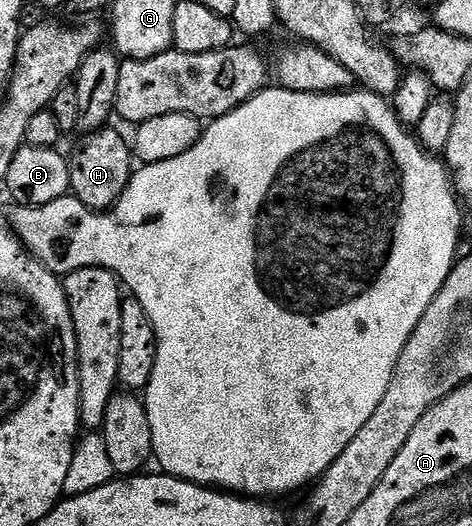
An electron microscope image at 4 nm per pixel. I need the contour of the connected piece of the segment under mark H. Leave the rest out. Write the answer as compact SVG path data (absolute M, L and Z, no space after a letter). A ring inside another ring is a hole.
M104 126L97 132L86 133L82 137L83 145L69 156L70 195L77 197L85 206L89 206L92 212L106 212L108 208L114 208L125 186L129 186L131 181L132 145L128 137L126 140L117 129L111 127Z

